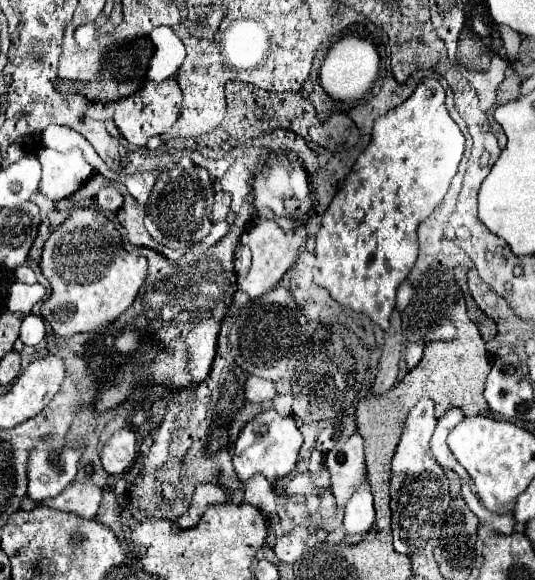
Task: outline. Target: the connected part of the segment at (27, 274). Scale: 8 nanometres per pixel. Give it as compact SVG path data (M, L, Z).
M20 266L20 268L16 268L16 280L18 282L22 282L22 284L34 284L36 282L36 276L34 276L34 270L30 268L30 266Z

